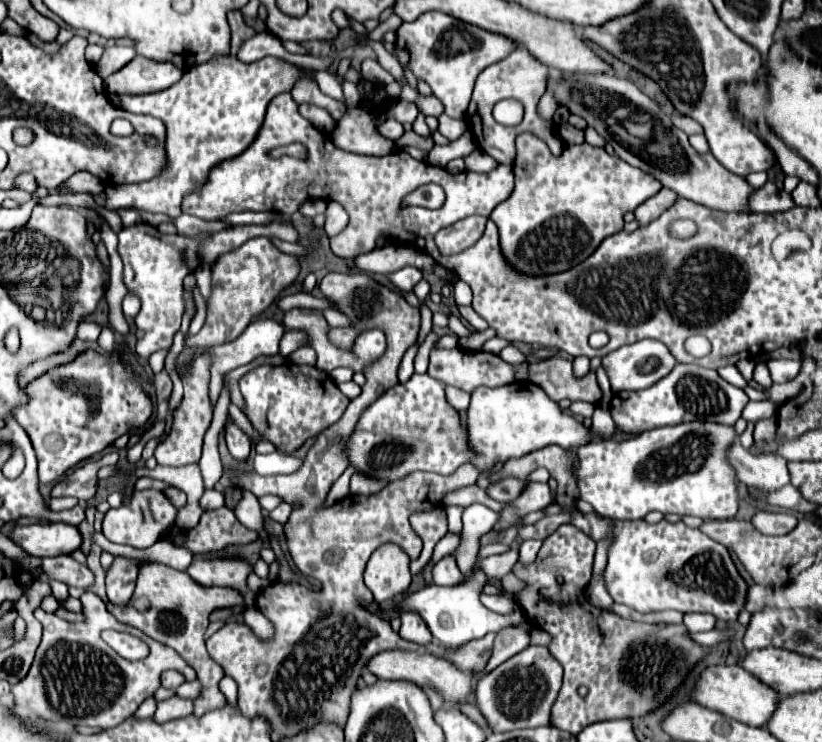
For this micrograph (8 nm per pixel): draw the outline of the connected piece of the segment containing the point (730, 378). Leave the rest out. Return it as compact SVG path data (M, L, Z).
M734 365L722 367L722 369L718 369L718 373L720 373L728 383L732 383L732 385L736 385L736 387L740 387L740 389L744 389L744 387L746 387L744 377L740 375L740 371L738 371Z

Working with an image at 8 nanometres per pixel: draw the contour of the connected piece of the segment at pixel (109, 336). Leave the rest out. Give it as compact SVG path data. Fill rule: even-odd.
M104 327L100 337L98 337L98 345L104 353L112 353L114 351L114 331L110 327Z

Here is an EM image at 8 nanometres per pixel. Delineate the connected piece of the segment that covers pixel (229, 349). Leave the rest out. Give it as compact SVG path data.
M254 319L246 333L242 333L232 343L218 345L216 349L206 349L212 355L212 375L222 377L224 373L236 369L238 365L246 365L258 355L276 355L280 351L280 339L284 335L284 327L274 319Z

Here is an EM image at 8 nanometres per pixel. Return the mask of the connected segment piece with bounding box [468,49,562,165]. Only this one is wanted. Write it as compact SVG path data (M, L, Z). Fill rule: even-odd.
M516 49L514 53L510 53L510 57L486 67L478 75L474 95L472 95L472 101L470 101L470 107L468 107L468 123L472 125L470 129L472 129L474 137L478 139L480 149L486 151L490 157L494 157L498 163L502 163L502 165L512 165L514 163L514 139L516 139L518 133L524 133L524 131L540 137L556 157L562 153L562 143L554 135L550 135L550 129L554 127L552 119L542 121L536 113L538 99L546 91L546 77L548 77L548 67L544 63L540 63L538 59L534 59L526 49ZM508 97L512 97L512 99L516 99L524 105L524 119L516 127L504 127L504 125L496 123L494 117L492 117L492 107L498 101L508 99Z

